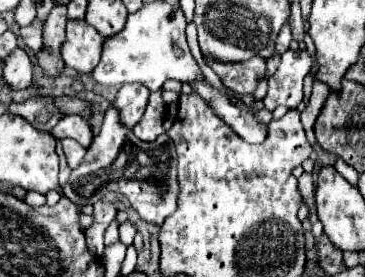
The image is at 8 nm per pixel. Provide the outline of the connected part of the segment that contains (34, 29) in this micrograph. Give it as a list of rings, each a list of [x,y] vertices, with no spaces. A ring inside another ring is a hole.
[[[36,19],[34,25],[22,27],[22,29],[20,29],[20,37],[24,39],[24,43],[26,43],[30,49],[40,51],[40,49],[42,49],[42,23]]]

